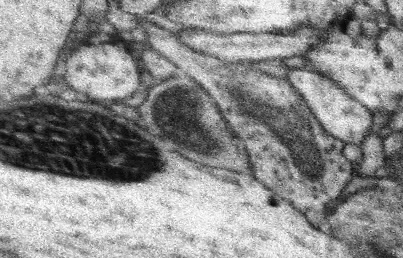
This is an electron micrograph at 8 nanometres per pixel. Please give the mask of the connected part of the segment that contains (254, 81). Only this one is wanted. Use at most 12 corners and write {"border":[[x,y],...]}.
{"border":[[190,48],[151,49],[216,99],[254,176],[330,232],[357,175],[288,78]]}

